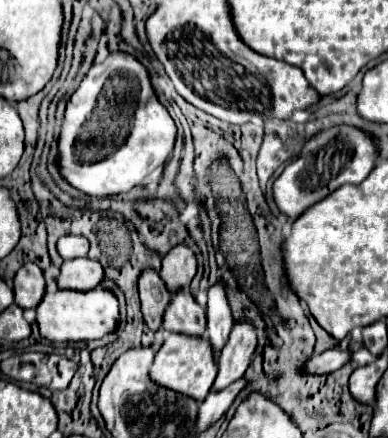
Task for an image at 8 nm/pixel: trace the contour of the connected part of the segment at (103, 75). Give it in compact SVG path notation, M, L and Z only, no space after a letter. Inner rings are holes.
M112 52L102 64L92 66L80 88L72 94L66 104L64 122L58 138L58 168L62 178L74 186L76 190L84 192L86 196L116 196L122 192L130 192L138 186L152 170L160 168L168 156L172 154L176 138L176 126L170 118L168 110L158 102L146 68L130 54Z

